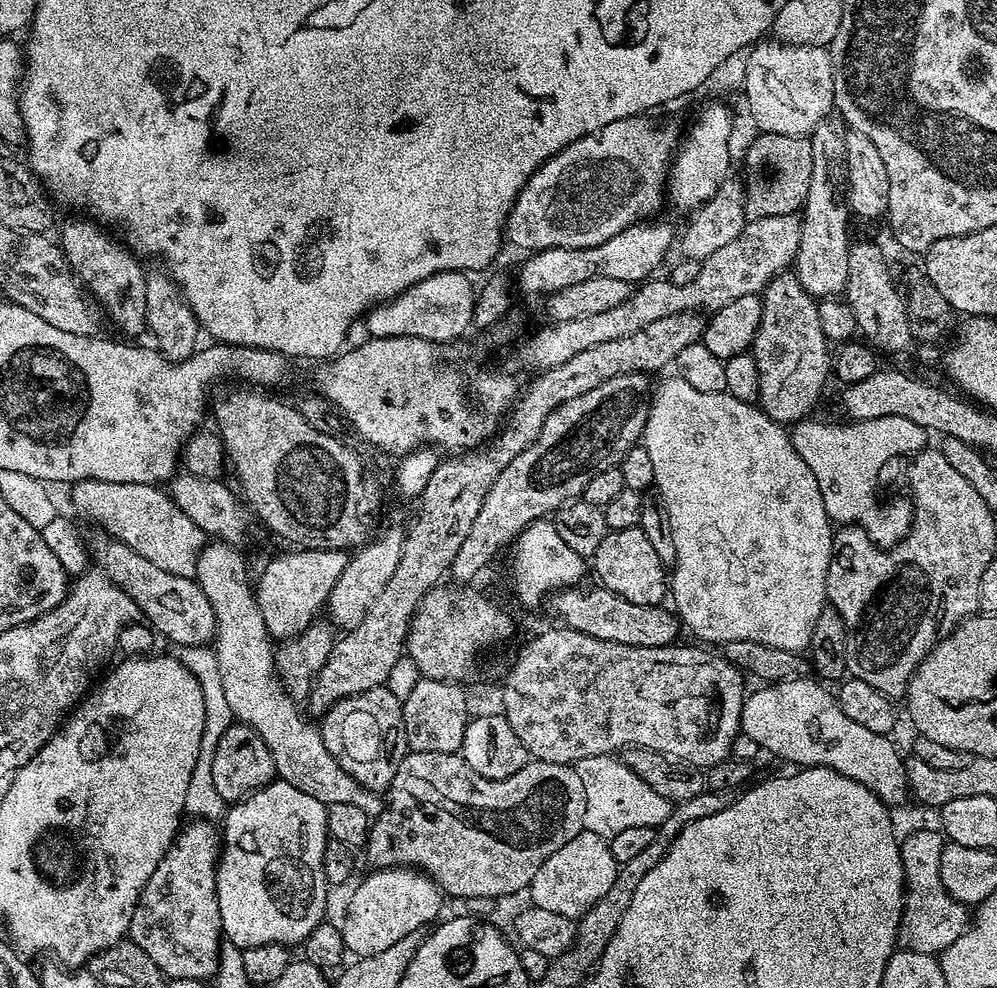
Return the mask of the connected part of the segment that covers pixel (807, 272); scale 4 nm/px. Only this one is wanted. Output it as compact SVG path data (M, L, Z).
M828 122L822 123L810 133L814 166L810 174L808 199L804 201L802 209L800 249L794 261L794 275L800 279L804 289L817 298L839 297L846 286L850 266L850 209L846 195L846 169L838 151L842 144L842 136L830 125Z

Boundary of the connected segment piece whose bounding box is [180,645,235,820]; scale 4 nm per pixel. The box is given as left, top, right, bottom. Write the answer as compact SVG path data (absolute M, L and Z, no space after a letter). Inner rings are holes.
M189 645L181 649L180 661L199 682L202 688L203 698L203 734L199 746L199 756L195 762L194 770L190 774L189 789L186 790L186 802L184 803L185 813L192 818L216 820L219 819L226 810L226 802L218 794L214 787L213 776L213 756L214 750L226 729L234 723L235 716L227 699L223 693L222 678L218 669L218 662L215 651L208 646Z

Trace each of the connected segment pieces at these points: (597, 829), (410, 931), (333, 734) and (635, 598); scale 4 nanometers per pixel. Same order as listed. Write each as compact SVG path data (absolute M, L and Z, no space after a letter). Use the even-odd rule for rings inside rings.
M597 758L580 760L574 764L578 778L582 778L582 786L586 790L585 829L605 838L614 834L622 834L630 826L646 826L659 828L672 812L672 801L662 798L658 790L654 790L634 770L625 766L620 758Z
M381 868L369 873L353 890L342 919L344 947L356 958L382 954L382 950L394 946L394 942L416 936L423 924L431 925L441 915L440 887L423 872L411 868Z
M380 685L371 687L370 690L363 691L362 694L340 699L334 706L328 708L321 717L322 722L320 721L318 727L326 750L334 755L339 765L364 789L380 794L387 791L394 780L401 759L408 750L405 742L405 726L402 722L403 708L401 697L394 694L387 685Z
M631 528L630 530L618 530L609 532L606 538L602 538L602 546L598 546L594 557L596 563L596 576L601 585L609 588L614 594L626 598L626 602L638 602L638 606L650 606L651 604L663 605L670 592L670 580L666 575L666 565L660 561L658 554L654 551L654 545L650 538L641 528Z

